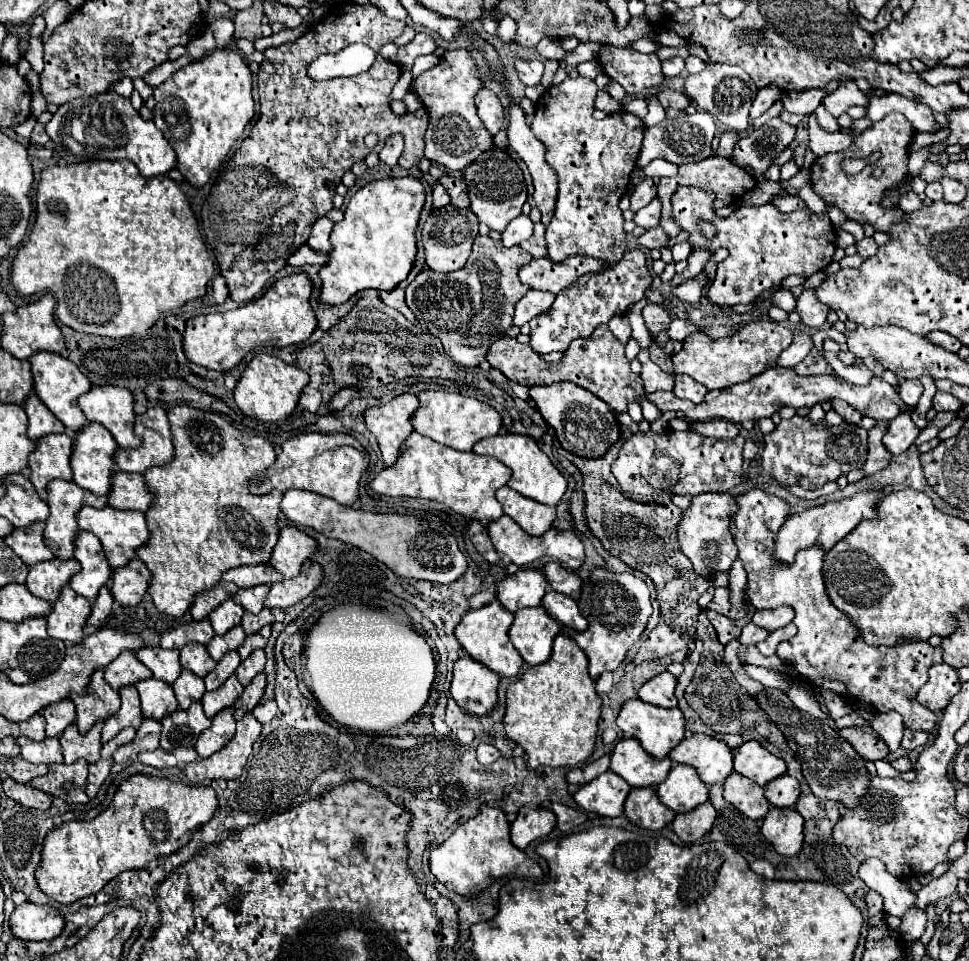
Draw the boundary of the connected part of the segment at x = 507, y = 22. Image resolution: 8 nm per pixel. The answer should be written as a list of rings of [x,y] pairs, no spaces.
[[[501,15],[499,21],[497,21],[497,37],[503,41],[503,43],[515,43],[515,31],[517,31],[517,23],[515,19],[511,19],[509,15]]]

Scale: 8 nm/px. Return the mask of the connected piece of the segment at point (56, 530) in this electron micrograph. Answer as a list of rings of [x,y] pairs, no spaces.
[[[53,479],[47,485],[47,505],[49,505],[49,519],[45,521],[45,531],[43,531],[43,539],[45,545],[51,549],[51,553],[59,559],[71,559],[73,557],[73,539],[77,533],[77,521],[75,521],[75,513],[83,507],[83,505],[91,505],[95,509],[103,509],[107,505],[105,497],[97,497],[93,493],[89,493],[87,489],[75,485],[73,481],[63,481],[63,479]]]

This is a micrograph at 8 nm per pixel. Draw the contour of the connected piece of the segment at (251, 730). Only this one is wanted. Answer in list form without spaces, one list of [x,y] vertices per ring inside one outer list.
[[[247,713],[241,721],[237,721],[237,731],[233,739],[213,753],[211,757],[197,759],[193,763],[185,765],[185,775],[194,784],[206,779],[216,780],[223,778],[226,781],[237,779],[241,776],[243,767],[247,763],[251,745],[261,735],[261,723],[253,717],[253,713]]]

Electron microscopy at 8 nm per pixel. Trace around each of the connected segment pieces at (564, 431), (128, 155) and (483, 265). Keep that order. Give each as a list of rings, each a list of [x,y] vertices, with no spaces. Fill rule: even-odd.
[[[555,383],[549,387],[535,385],[529,389],[529,395],[535,401],[543,419],[555,429],[561,447],[573,455],[585,459],[599,459],[611,449],[611,445],[621,439],[621,427],[609,405],[587,389],[577,387],[575,383]]]
[[[115,91],[99,93],[87,99],[73,99],[61,105],[45,127],[47,135],[57,145],[55,151],[61,155],[65,163],[79,163],[93,159],[129,159],[137,165],[143,177],[165,175],[177,165],[177,155],[163,137],[163,133],[157,129],[157,125],[151,119],[143,119],[141,113],[133,109],[131,99]],[[75,119],[83,127],[85,139],[81,143],[71,135],[71,121]]]
[[[477,237],[473,253],[463,269],[453,273],[433,273],[431,269],[423,269],[409,283],[405,299],[419,325],[441,339],[445,353],[457,365],[477,367],[485,359],[489,345],[503,337],[509,327],[513,327],[513,307],[529,291],[527,285],[519,281],[517,273],[531,261],[533,257],[527,255],[527,251],[523,251],[519,245],[507,249],[501,241],[493,241],[491,237]],[[487,307],[497,309],[493,319],[487,315]],[[465,333],[481,333],[477,349],[467,345],[469,341]]]

